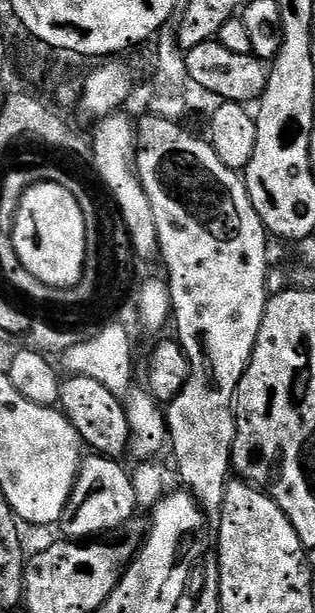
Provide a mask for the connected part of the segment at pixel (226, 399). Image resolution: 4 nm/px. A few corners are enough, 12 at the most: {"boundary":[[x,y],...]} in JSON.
{"boundary":[[137,123],[174,334],[177,478],[208,520],[269,298],[269,236],[206,138]]}

